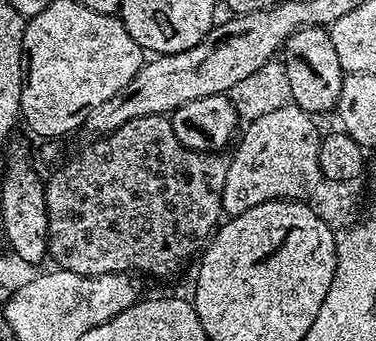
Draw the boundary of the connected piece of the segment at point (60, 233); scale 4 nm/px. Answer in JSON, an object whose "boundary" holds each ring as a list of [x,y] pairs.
{"boundary":[[[161,114],[140,116],[136,120],[128,120],[128,124],[116,128],[112,133],[103,134],[90,141],[94,142],[88,143],[83,150],[76,151],[66,163],[63,161],[57,167],[59,170],[51,178],[47,177],[45,179],[46,215],[50,221],[46,229],[46,249],[49,261],[59,270],[76,272],[84,276],[133,272],[135,275],[147,274],[150,278],[172,277],[190,257],[193,259],[205,247],[223,217],[224,180],[228,180],[230,158],[222,152],[200,152],[180,144],[180,140],[176,140],[176,136],[172,132],[172,124],[169,117]]]}

